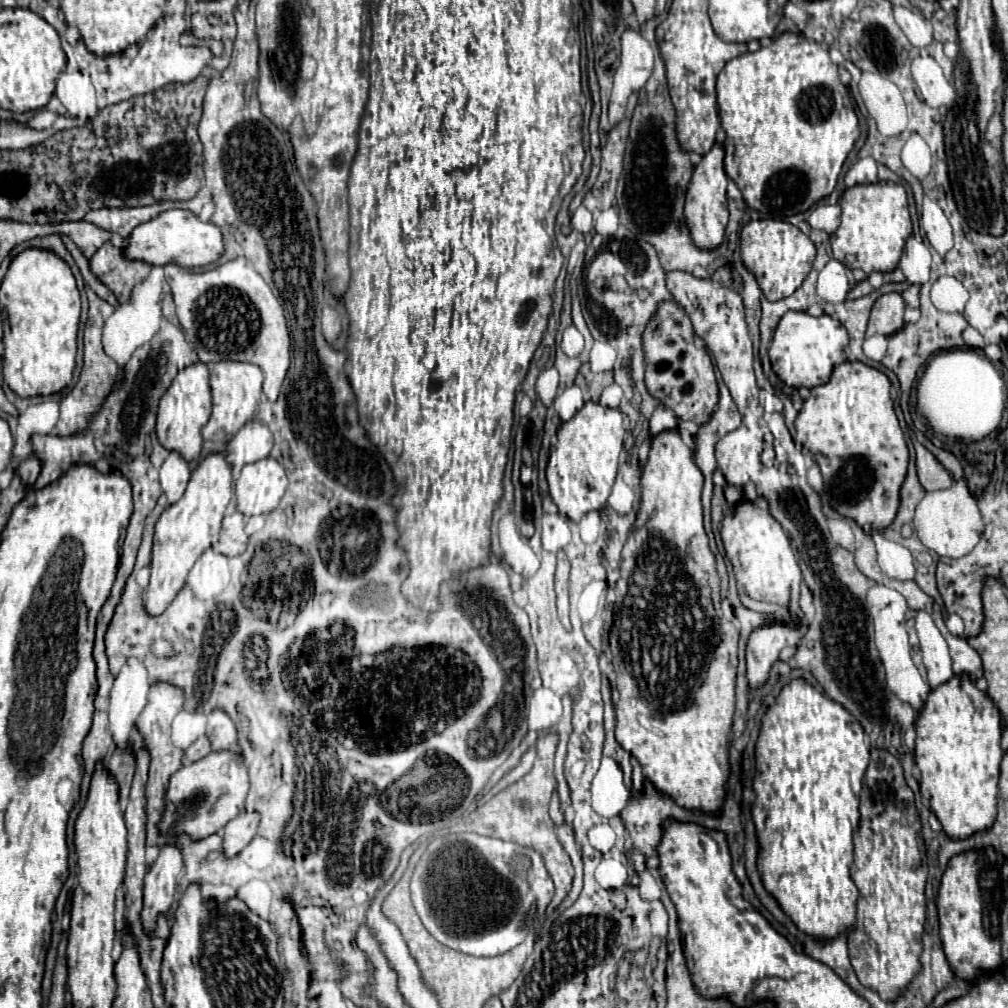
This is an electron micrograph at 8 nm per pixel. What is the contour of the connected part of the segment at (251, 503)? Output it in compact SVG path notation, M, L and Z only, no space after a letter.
M271 457L245 465L235 485L237 511L245 517L271 513L287 489L285 469Z

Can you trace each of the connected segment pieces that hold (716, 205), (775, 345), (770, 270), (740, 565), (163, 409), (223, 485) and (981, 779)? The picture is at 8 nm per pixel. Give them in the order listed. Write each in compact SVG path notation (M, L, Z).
M715 143L713 149L709 153L703 155L703 159L695 165L693 169L693 177L687 189L687 203L685 203L685 221L689 225L691 237L695 241L697 247L701 249L713 249L723 241L725 235L725 227L727 227L727 219L729 219L729 211L727 211L727 197L725 197L725 189L727 189L727 175L723 169L723 145Z
M789 311L781 317L777 331L773 335L771 347L769 347L769 359L773 365L773 371L787 387L817 387L821 383L827 383L831 377L831 371L835 365L843 363L845 357L845 345L849 343L845 327L829 317L811 317L803 311Z
M775 219L751 221L741 229L739 243L743 265L755 275L763 295L769 301L785 299L795 289L799 289L803 279L809 275L815 259L815 245L811 243L811 239L805 233L801 233L795 225L785 221Z
M765 499L755 503L743 501L733 509L731 515L725 515L721 521L721 539L725 553L733 563L737 585L757 601L777 601L779 605L789 605L791 582L801 576L801 569L795 561L789 537L783 527L769 515Z
M195 363L179 371L173 385L161 397L159 415L157 415L157 439L169 451L181 451L185 459L195 461L201 453L201 427L209 421L211 415L211 387L209 387L209 371L207 365Z
M213 453L205 457L199 467L193 471L191 481L185 489L185 495L169 505L155 525L153 541L153 559L151 559L151 581L145 593L145 611L149 617L161 615L175 595L183 589L185 577L193 563L201 557L205 549L211 547L221 529L221 519L225 507L233 495L231 489L231 467L225 461L225 453Z
M953 677L947 683L933 689L923 705L923 711L915 723L917 747L915 763L921 769L921 795L929 801L931 811L937 815L945 835L951 839L967 839L977 831L985 831L993 825L997 817L997 797L999 797L999 763L1001 751L1001 715L987 693L979 691L975 683L965 677Z

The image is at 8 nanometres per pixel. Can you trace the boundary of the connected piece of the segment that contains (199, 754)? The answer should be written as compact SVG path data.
M203 735L203 737L199 737L191 747L187 747L185 749L185 757L187 757L187 761L199 761L199 759L203 759L205 755L209 755L211 753L211 745L209 745L209 739Z

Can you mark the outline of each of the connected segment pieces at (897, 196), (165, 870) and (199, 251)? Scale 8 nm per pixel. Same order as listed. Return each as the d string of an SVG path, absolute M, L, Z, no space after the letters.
M871 183L855 185L841 197L841 223L831 235L833 257L849 269L863 269L867 275L873 271L893 271L901 259L905 239L911 235L911 217L907 193L897 183Z
M165 845L159 851L157 861L145 875L141 923L147 935L155 933L159 915L167 913L173 905L177 877L183 867L183 857L175 845Z
M169 209L159 213L155 219L137 225L123 249L127 259L141 259L149 265L177 263L181 267L203 267L217 261L223 253L223 237L219 227L213 223L201 223L191 211Z

